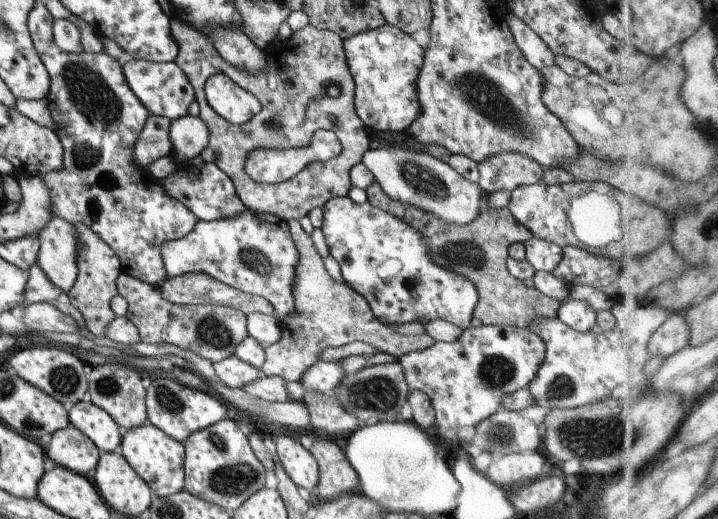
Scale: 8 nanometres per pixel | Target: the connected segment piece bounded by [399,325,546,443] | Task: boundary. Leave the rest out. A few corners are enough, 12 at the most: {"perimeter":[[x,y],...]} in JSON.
{"perimeter":[[481,325],[402,355],[435,428],[478,426],[545,359],[528,327]]}

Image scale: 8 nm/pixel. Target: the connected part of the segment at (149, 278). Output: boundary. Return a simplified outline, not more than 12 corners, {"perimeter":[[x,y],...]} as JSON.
{"perimeter":[[29,31],[63,168],[52,214],[156,287],[200,220],[133,159],[151,112],[122,64]]}

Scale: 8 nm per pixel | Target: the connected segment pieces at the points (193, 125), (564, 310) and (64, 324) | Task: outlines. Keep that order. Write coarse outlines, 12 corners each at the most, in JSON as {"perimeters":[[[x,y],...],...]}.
{"perimeters":[[[186,113],[171,122],[173,157],[193,162],[208,146],[204,119]],[[568,297],[556,314],[566,326],[597,331],[597,314],[586,301]],[[31,303],[23,322],[42,332],[78,332],[74,318],[50,303]]]}

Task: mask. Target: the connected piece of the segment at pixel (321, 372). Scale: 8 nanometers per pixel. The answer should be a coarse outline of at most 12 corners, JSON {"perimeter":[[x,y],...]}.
{"perimeter":[[318,361],[299,382],[306,393],[332,394],[345,376],[339,362]]}

